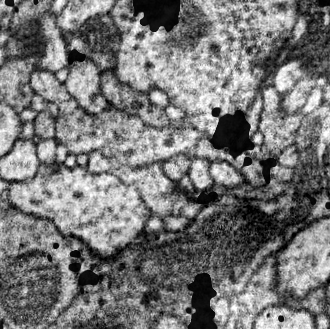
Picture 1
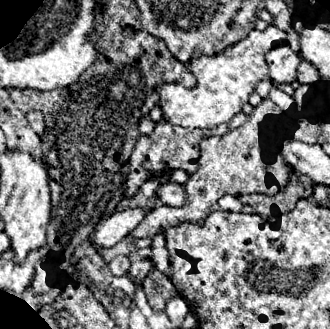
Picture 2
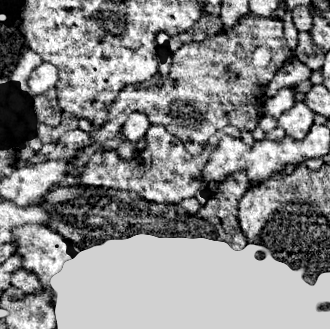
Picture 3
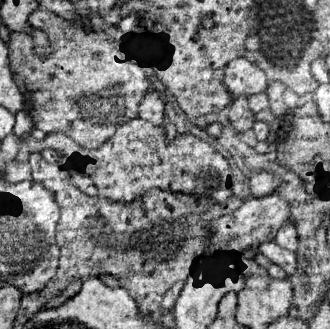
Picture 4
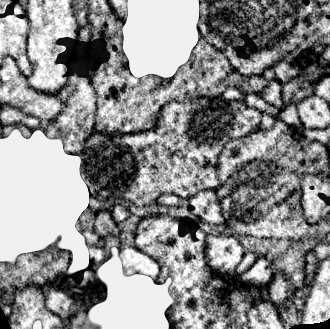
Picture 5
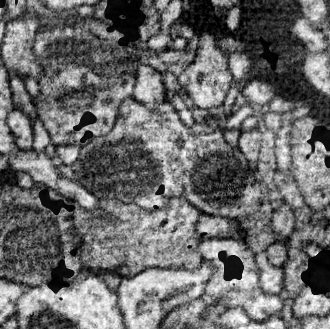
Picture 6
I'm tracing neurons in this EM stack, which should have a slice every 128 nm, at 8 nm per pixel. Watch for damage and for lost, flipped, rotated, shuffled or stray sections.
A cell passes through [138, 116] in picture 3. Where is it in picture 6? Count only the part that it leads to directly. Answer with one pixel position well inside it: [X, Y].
[150, 90]

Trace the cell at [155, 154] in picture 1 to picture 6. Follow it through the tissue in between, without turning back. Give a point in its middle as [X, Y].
[85, 79]

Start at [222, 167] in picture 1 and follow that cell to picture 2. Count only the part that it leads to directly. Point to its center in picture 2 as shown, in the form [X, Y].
[113, 229]

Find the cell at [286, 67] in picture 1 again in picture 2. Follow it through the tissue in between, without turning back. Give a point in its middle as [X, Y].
[176, 309]

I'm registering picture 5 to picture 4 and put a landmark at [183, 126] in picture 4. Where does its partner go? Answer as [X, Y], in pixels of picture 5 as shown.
[153, 201]

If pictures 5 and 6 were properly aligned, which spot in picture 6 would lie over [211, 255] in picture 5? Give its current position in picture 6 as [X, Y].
[180, 54]

